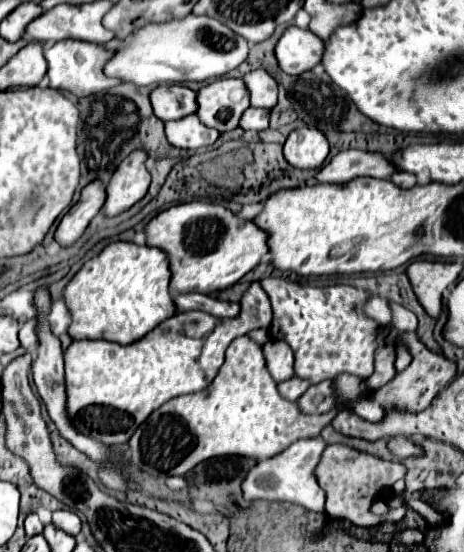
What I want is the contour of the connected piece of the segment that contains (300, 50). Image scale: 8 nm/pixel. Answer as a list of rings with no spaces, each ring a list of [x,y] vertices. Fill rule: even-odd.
[[[296,25],[288,27],[276,45],[276,57],[280,69],[288,75],[300,75],[310,71],[322,61],[324,41],[310,29],[300,29]]]

